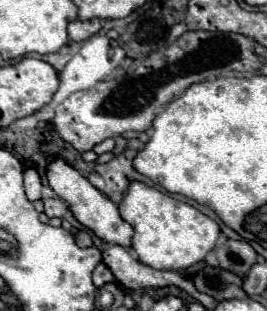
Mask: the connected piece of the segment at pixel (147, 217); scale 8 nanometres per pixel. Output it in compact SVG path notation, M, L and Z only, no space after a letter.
M137 180L127 188L119 204L119 212L121 218L135 230L131 248L135 250L137 258L157 270L187 270L207 256L219 236L219 224L199 212L195 206L179 202L169 194Z

